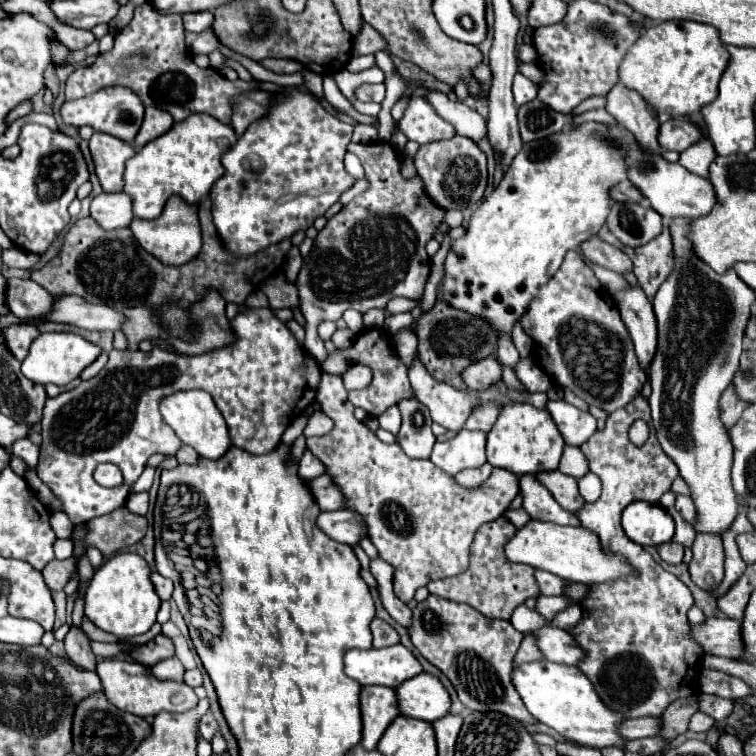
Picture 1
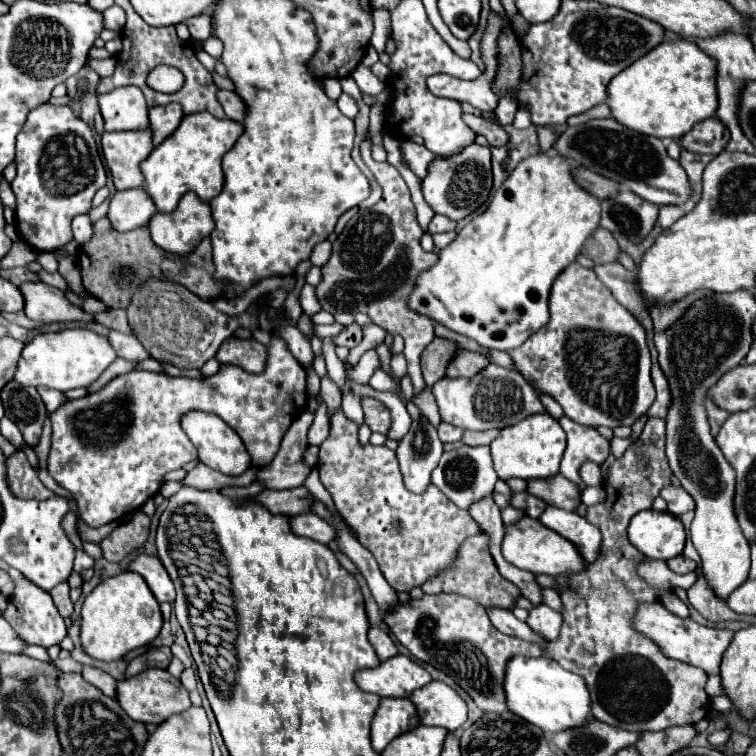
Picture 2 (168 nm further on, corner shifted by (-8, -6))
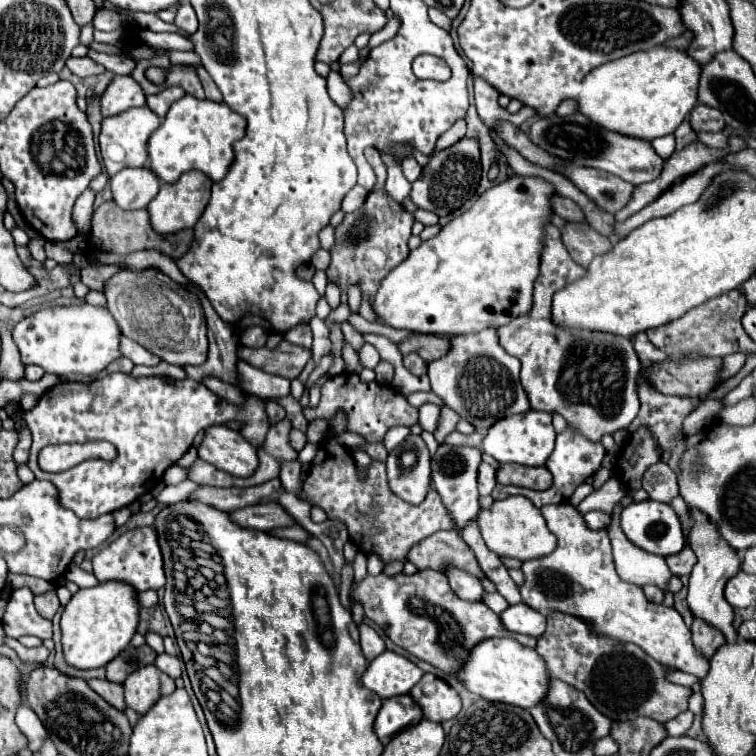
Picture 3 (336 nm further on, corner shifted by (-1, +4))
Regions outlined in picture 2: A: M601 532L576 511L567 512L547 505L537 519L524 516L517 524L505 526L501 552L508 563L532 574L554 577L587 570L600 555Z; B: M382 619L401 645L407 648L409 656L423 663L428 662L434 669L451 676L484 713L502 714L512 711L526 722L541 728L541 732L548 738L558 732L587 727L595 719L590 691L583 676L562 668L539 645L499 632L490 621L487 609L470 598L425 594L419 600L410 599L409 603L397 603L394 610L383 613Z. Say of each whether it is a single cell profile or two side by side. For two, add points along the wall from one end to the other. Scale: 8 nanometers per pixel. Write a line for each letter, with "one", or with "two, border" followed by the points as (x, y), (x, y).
A: two, border (537, 519), (569, 539), (579, 549), (589, 566)
B: two, border (544, 653), (539, 656), (516, 654), (508, 662), (503, 689), (509, 710)

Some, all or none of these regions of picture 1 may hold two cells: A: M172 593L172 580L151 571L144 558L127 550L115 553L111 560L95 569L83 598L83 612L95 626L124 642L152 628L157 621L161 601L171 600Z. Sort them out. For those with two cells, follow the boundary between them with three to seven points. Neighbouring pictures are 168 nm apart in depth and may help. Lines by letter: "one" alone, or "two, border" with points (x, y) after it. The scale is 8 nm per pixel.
A: two, border (151, 571), (149, 580), (155, 590), (155, 594), (161, 600)

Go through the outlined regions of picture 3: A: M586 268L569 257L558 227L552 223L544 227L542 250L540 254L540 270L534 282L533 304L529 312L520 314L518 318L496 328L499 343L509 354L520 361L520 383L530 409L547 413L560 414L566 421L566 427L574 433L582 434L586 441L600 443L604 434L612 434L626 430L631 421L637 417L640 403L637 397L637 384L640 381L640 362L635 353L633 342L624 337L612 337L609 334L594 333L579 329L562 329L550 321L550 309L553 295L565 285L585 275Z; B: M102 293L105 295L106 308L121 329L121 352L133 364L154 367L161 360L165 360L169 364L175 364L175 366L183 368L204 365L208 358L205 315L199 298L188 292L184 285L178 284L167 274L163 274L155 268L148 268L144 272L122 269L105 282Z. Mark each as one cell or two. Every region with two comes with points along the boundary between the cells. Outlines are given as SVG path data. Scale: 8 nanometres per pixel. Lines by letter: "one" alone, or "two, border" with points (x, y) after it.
A: one
B: two, border (122, 335), (136, 341), (161, 359)

